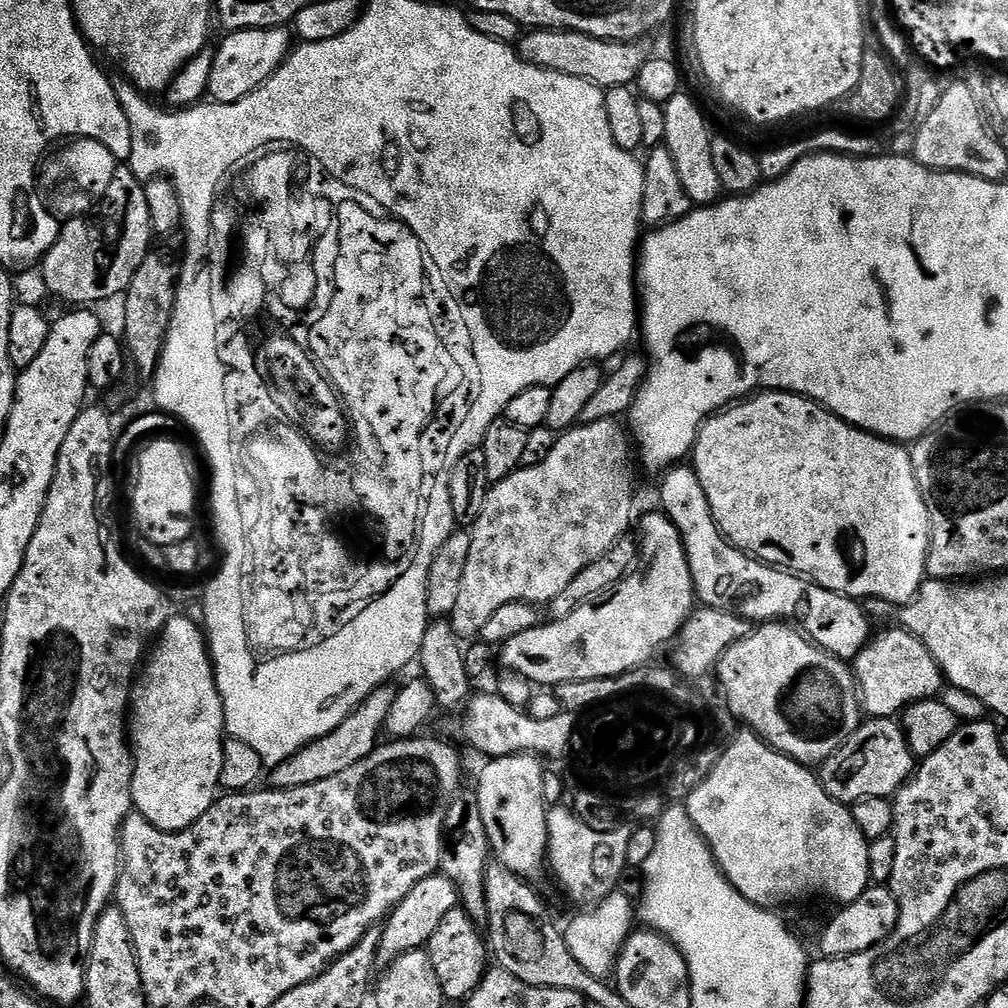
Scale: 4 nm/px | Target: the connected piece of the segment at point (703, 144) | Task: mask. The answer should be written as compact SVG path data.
M684 90L676 92L674 98L670 98L663 105L666 114L666 134L663 147L668 148L670 154L674 154L674 166L678 166L678 178L682 178L682 186L686 188L686 194L692 199L693 205L711 206L717 203L722 196L718 170L714 170L714 158L710 154L713 133L708 132L708 120L704 117L703 110L696 105L695 98L687 96L686 92Z

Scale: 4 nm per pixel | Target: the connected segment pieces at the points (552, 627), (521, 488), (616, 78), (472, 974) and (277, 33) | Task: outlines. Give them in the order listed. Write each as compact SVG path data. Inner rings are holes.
M655 511L649 516L642 517L641 520L639 517L638 520L641 536L638 544L638 567L611 589L606 598L593 599L589 603L578 606L574 614L566 614L566 618L549 619L548 624L537 623L536 627L507 640L498 652L499 663L501 660L507 671L525 676L536 686L555 686L575 680L617 676L635 668L651 665L655 661L652 659L668 643L671 645L679 637L684 623L692 615L694 605L697 603L696 591L690 578L690 564L686 558L684 543L674 522L664 515L663 511Z
M616 418L599 420L589 424L579 423L575 428L569 428L555 441L550 454L542 462L529 468L519 467L515 472L510 473L507 478L495 481L489 487L486 502L482 502L482 514L478 514L478 518L470 526L470 558L466 558L466 570L462 574L462 586L458 590L458 602L454 606L450 617L452 628L458 637L479 637L482 626L486 626L490 614L495 614L500 607L506 606L510 602L547 606L551 600L558 598L558 594L562 594L562 590L566 590L566 586L570 586L570 582L574 582L574 578L578 578L578 574L582 570L586 570L586 566L590 566L590 562L594 559L594 552L596 556L605 556L619 540L623 540L629 535L628 527L631 524L633 527L634 524L634 516L632 520L632 460L634 464L634 448L630 443L629 433L625 431L622 424L622 429L620 429L620 424L621 421ZM592 532L596 532L596 550L593 552Z
M533 28L525 31L518 41L520 57L527 64L545 68L558 74L582 78L602 89L622 88L631 85L644 65L646 53L639 43L614 44L607 40L590 38L581 32L554 28Z
M457 906L442 918L438 930L428 939L426 951L434 970L438 973L438 982L442 982L442 994L445 1001L463 1002L482 982L485 972L490 967L490 949L483 931Z
M284 26L247 28L241 32L228 32L225 37L220 49L215 49L208 78L207 95L218 104L233 104L255 88L261 88L284 65L294 44L289 29Z

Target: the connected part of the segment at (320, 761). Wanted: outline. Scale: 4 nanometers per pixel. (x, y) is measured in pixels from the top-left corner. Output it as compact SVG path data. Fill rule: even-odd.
M392 686L375 688L362 703L330 734L310 742L302 750L290 754L286 762L271 765L268 776L272 788L294 790L298 786L310 786L310 782L322 782L325 778L334 778L334 774L342 774L342 770L350 770L357 762L362 762L378 746L376 731L381 731L384 719L390 714L390 706L394 706L397 689Z

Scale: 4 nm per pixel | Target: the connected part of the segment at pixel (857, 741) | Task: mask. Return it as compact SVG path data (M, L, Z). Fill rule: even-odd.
M868 718L861 722L846 739L819 765L820 784L839 804L849 806L866 798L887 800L911 778L918 763L912 755L903 729L890 718Z

